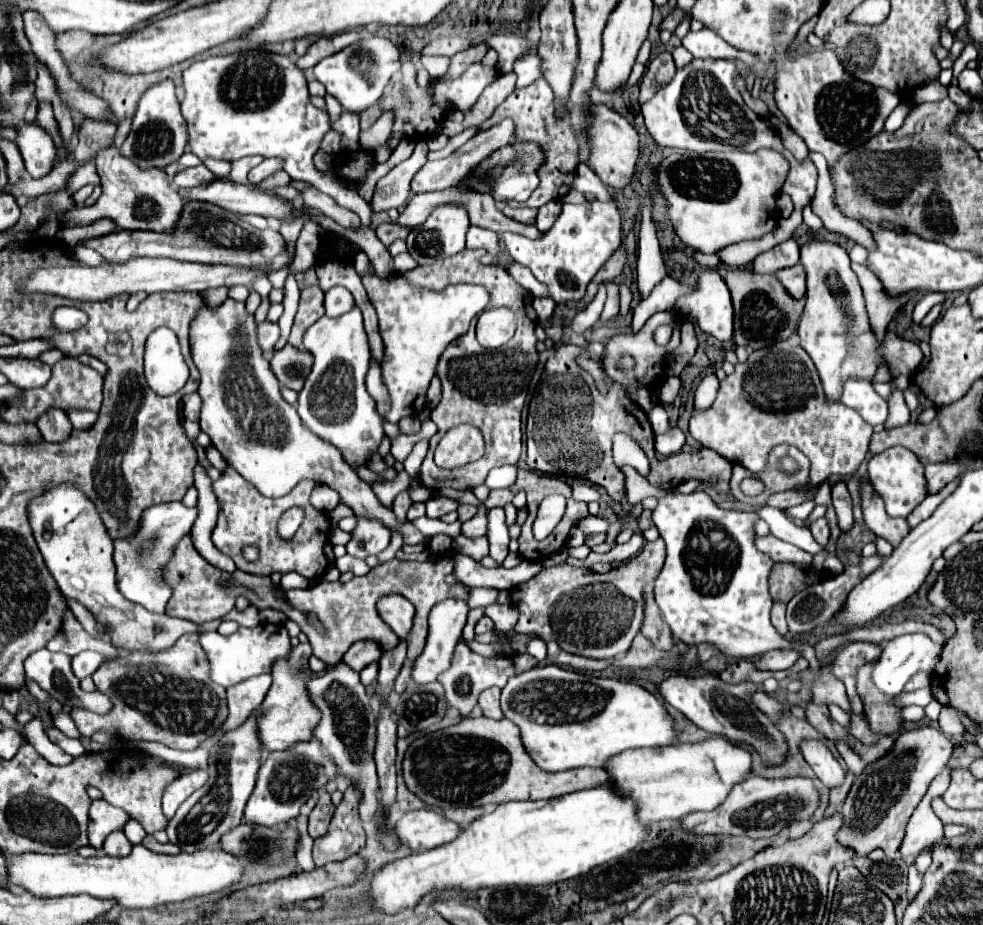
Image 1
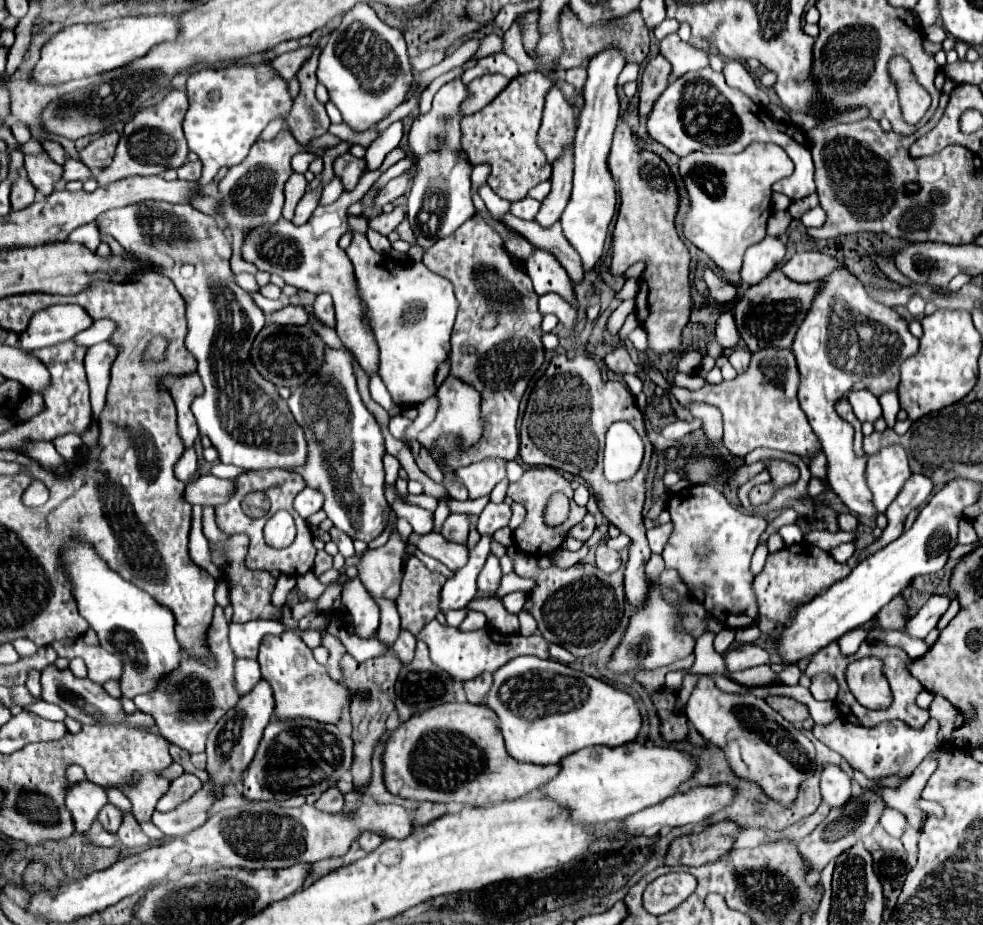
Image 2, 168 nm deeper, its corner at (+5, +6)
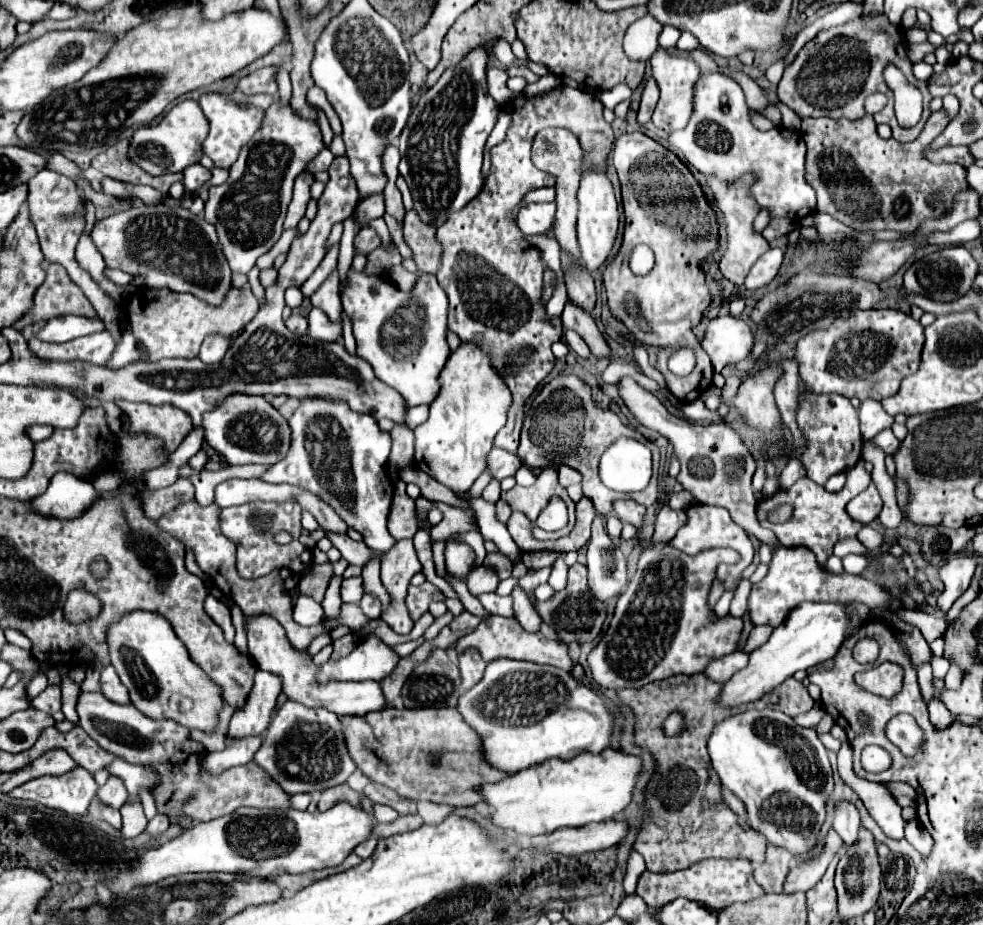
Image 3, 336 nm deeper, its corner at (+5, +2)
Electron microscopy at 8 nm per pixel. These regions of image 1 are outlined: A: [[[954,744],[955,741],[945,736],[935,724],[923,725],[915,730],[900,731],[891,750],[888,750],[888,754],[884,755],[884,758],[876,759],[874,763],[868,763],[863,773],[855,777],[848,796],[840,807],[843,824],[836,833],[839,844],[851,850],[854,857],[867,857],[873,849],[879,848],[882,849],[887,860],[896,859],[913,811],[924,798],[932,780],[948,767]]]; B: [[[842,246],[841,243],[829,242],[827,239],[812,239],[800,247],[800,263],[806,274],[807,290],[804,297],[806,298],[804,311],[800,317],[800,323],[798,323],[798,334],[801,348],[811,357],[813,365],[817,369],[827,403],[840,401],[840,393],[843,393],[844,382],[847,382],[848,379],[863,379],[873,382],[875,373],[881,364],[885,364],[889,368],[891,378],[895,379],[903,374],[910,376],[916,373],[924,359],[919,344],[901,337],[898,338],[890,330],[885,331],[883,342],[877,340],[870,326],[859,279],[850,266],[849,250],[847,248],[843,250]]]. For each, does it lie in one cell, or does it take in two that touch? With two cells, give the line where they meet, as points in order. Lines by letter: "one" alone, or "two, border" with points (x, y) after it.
A: one
B: one

